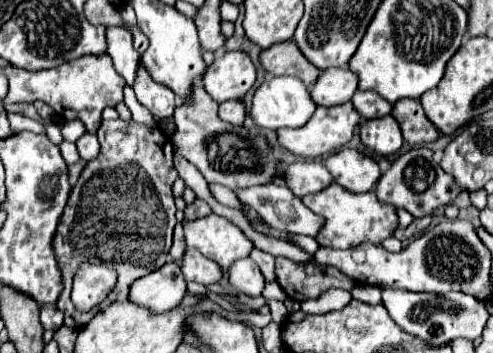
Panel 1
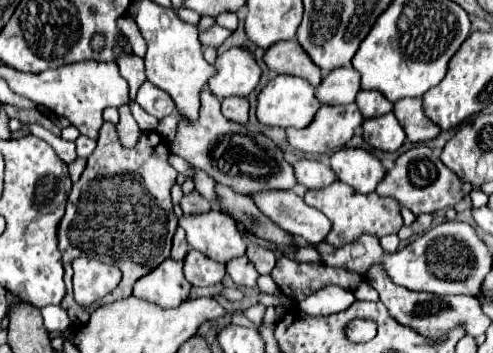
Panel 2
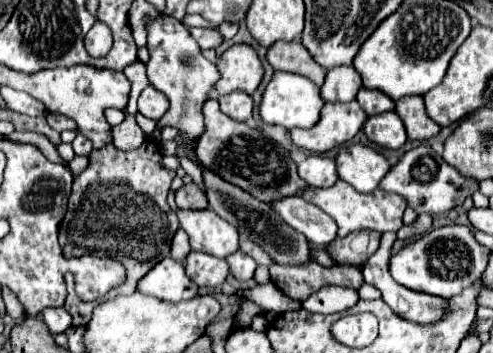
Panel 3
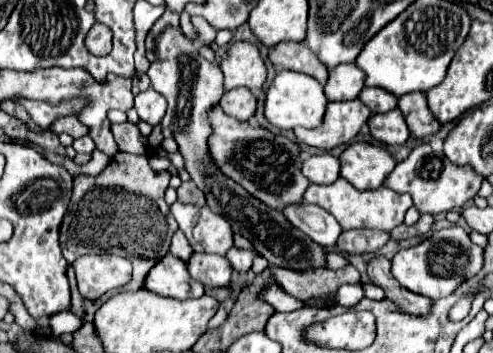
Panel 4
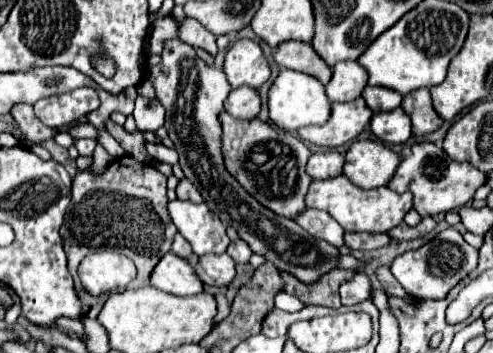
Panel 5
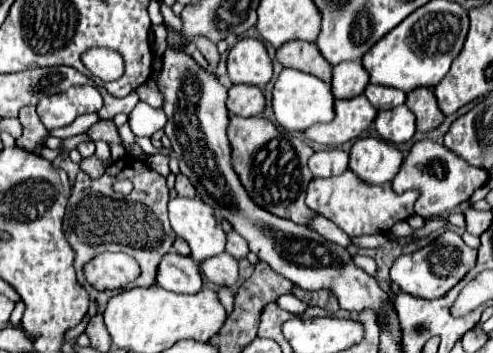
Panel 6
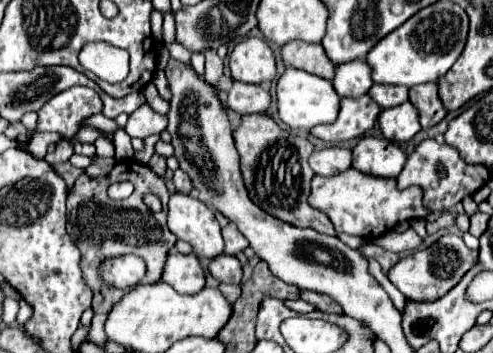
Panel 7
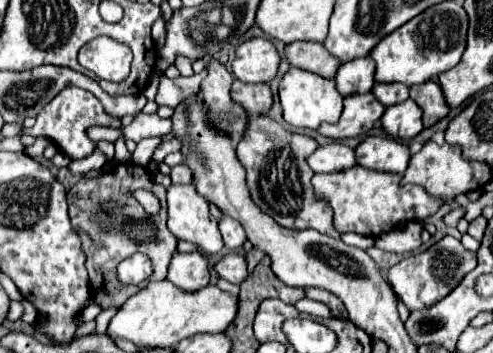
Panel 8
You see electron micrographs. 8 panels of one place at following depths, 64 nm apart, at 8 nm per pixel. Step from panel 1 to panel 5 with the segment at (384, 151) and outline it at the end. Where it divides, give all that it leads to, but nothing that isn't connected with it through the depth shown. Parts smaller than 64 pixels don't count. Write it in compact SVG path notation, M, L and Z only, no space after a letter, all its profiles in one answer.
M402 108L374 114L370 128L378 140L388 144L404 144L412 136L410 118Z

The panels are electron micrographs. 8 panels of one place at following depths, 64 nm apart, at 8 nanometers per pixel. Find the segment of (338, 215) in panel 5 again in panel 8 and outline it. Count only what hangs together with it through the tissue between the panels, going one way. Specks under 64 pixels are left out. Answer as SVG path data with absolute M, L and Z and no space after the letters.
M352 166L342 172L332 174L314 174L312 178L314 194L318 200L328 202L334 212L334 228L344 232L356 232L362 236L382 236L396 228L398 222L404 220L420 220L430 218L442 202L428 196L420 186L400 186L398 174L372 172L360 166Z

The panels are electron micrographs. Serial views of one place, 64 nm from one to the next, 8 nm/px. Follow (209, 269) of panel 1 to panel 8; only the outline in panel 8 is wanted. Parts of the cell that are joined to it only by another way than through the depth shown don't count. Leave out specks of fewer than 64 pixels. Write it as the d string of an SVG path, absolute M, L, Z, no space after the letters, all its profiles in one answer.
M230 252L222 260L218 260L214 264L214 270L218 272L220 278L224 278L224 280L228 280L232 284L242 284L244 278L248 276L246 274L246 260L236 252Z

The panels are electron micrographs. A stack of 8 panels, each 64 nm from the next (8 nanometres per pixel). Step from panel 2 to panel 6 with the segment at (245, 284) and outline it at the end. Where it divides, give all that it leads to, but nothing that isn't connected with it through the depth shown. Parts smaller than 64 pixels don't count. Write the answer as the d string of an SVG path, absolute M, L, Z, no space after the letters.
M230 232L230 234L228 234L226 252L228 252L230 256L234 256L236 260L242 260L242 258L248 256L250 250L248 250L248 244L246 244L246 240L244 240L242 236L238 236L236 232Z

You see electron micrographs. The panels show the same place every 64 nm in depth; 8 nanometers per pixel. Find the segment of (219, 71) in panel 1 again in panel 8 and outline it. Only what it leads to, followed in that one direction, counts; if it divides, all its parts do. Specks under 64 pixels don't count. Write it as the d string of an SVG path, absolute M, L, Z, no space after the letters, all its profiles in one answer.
M250 38L236 48L232 72L242 82L270 82L278 72L278 64L280 56L270 40Z

